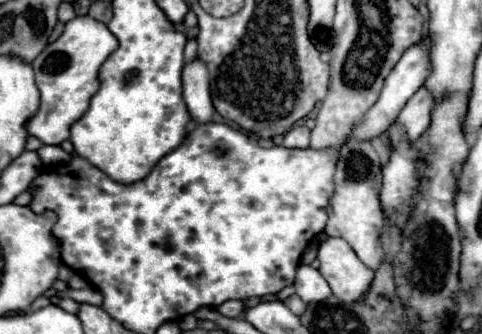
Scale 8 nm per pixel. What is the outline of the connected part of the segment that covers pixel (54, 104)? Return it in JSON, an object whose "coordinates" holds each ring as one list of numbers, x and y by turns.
{"coordinates":[[75,16,73,20,69,20,65,24,65,32,61,34,61,38,51,42,33,62,35,82,37,82,37,88,41,92,41,106,39,106,39,112,27,122,27,130,31,136,37,136,43,144,61,144,69,138,71,124,77,122,85,114,85,110,89,108,91,96,99,90,101,64,107,60,107,56,111,52,117,50,117,46,119,46,119,42,111,34,111,30,103,22,93,20,91,16]]}

